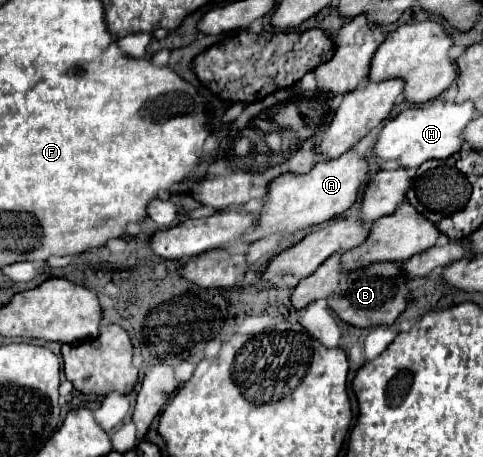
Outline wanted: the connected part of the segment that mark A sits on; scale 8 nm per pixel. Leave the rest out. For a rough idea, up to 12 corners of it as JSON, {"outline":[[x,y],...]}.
{"outline":[[355,148],[269,186],[253,242],[355,204],[369,160]]}

